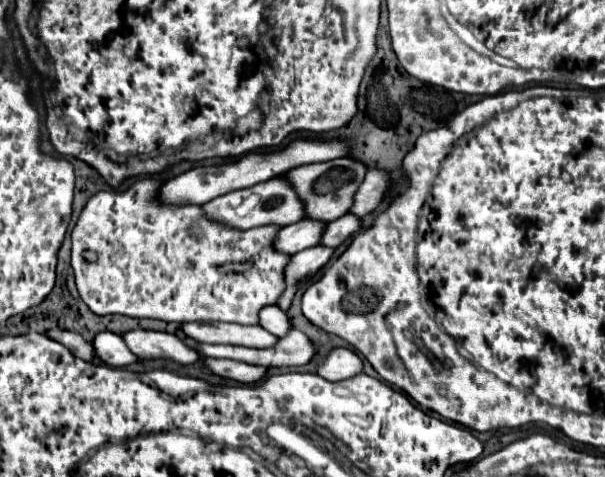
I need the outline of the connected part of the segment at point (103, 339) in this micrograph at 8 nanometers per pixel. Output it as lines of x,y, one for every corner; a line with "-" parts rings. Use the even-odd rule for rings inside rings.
110,331
98,333
94,337
92,345
96,347
96,355
112,367
126,367
126,365
138,361
138,357
128,349
124,339
116,333
110,333

